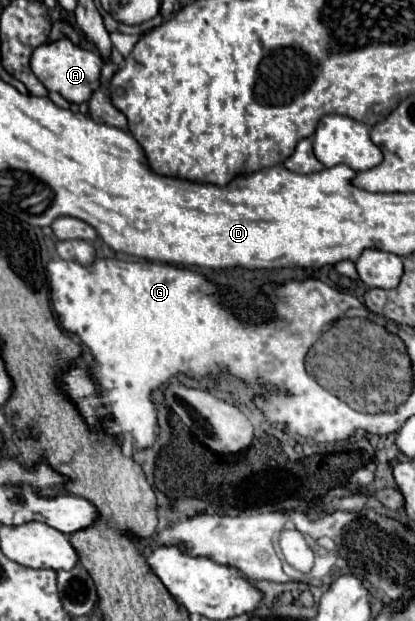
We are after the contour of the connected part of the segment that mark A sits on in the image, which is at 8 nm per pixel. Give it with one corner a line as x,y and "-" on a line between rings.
60,38
48,44
38,46
30,58
32,72
36,78
52,92
58,92
72,104
86,102
90,94
100,86
100,68
102,68
102,58
96,52
82,50
76,44
70,42
70,38

